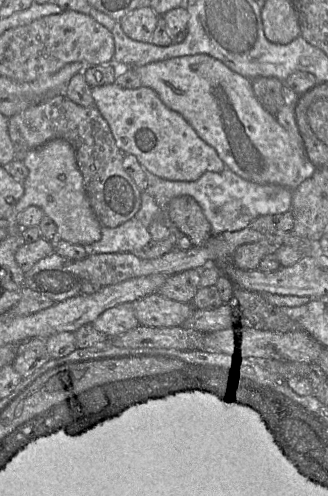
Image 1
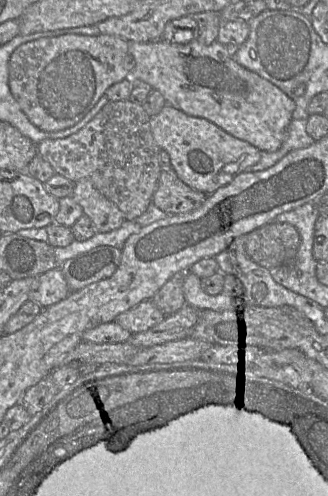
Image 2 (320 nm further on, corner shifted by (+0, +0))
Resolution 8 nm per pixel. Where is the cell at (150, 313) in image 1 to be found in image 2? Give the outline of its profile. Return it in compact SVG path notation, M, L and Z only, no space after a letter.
M148 299L118 315L115 321L134 334L152 328L165 317L165 313L154 304L153 300Z

